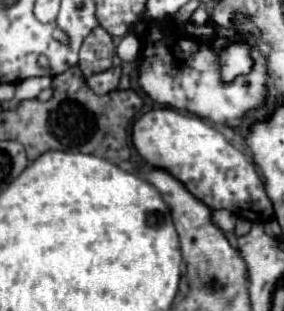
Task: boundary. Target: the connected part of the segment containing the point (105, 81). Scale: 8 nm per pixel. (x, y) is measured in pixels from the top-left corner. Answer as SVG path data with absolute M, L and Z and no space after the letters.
M120 66L108 68L108 70L98 72L98 74L92 74L92 76L88 78L88 86L90 86L96 94L106 94L106 92L116 90L118 80L120 80Z

